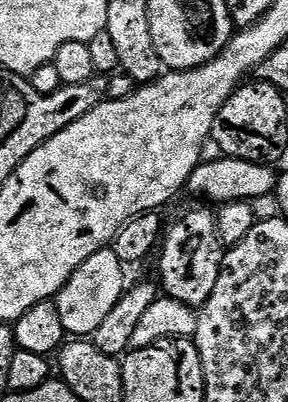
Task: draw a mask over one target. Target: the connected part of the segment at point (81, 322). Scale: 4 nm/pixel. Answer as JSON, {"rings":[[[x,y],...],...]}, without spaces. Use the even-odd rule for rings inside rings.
{"rings":[[[109,247],[99,249],[94,255],[90,255],[90,259],[86,259],[86,263],[82,263],[82,267],[78,267],[74,275],[70,275],[68,282],[60,288],[54,298],[58,315],[62,315],[65,334],[76,339],[88,339],[95,334],[98,327],[102,327],[102,319],[110,315],[114,303],[118,303],[118,299],[125,291],[124,273],[126,266]]]}

